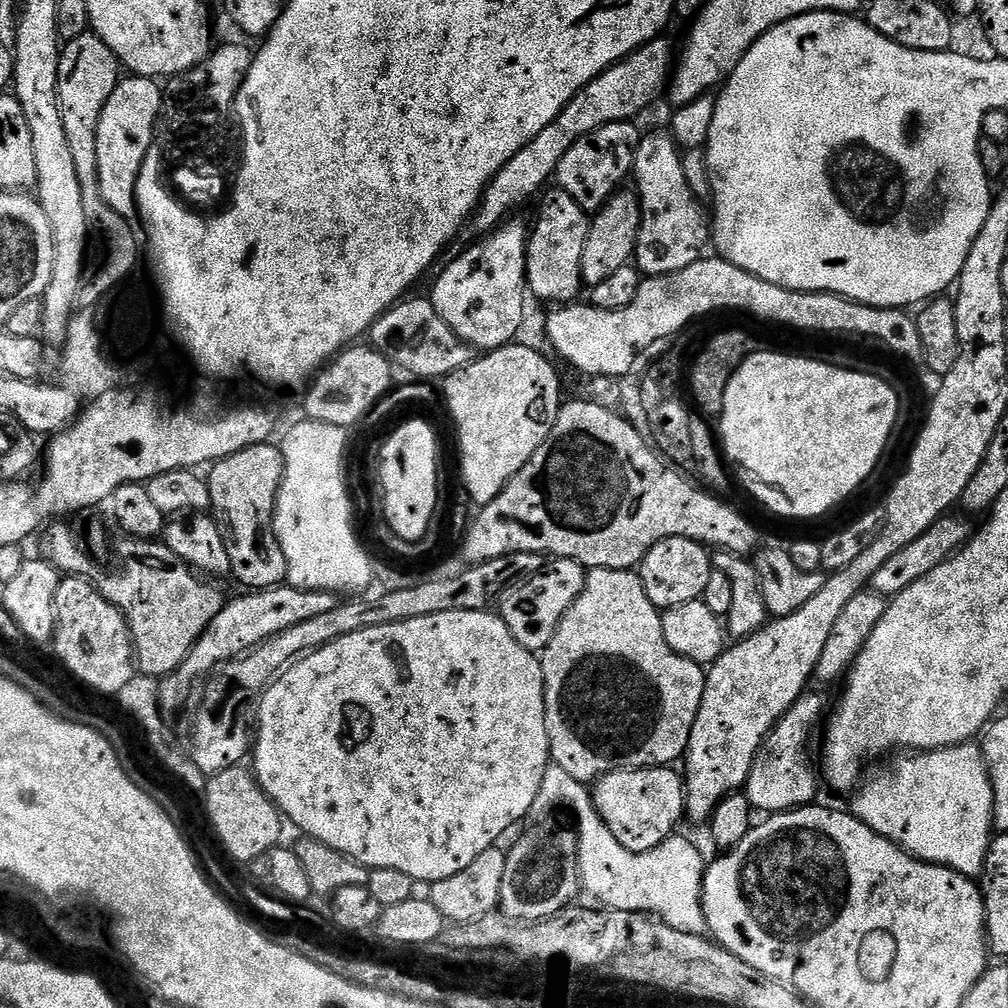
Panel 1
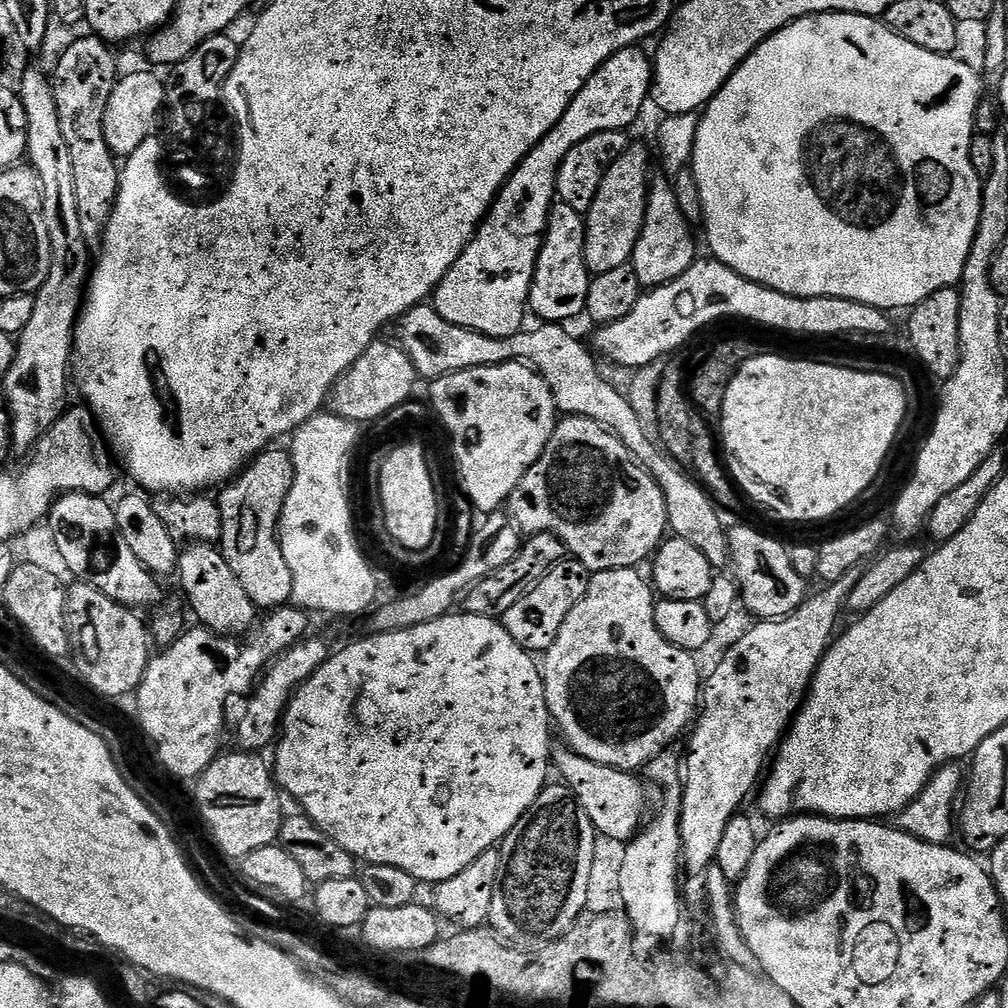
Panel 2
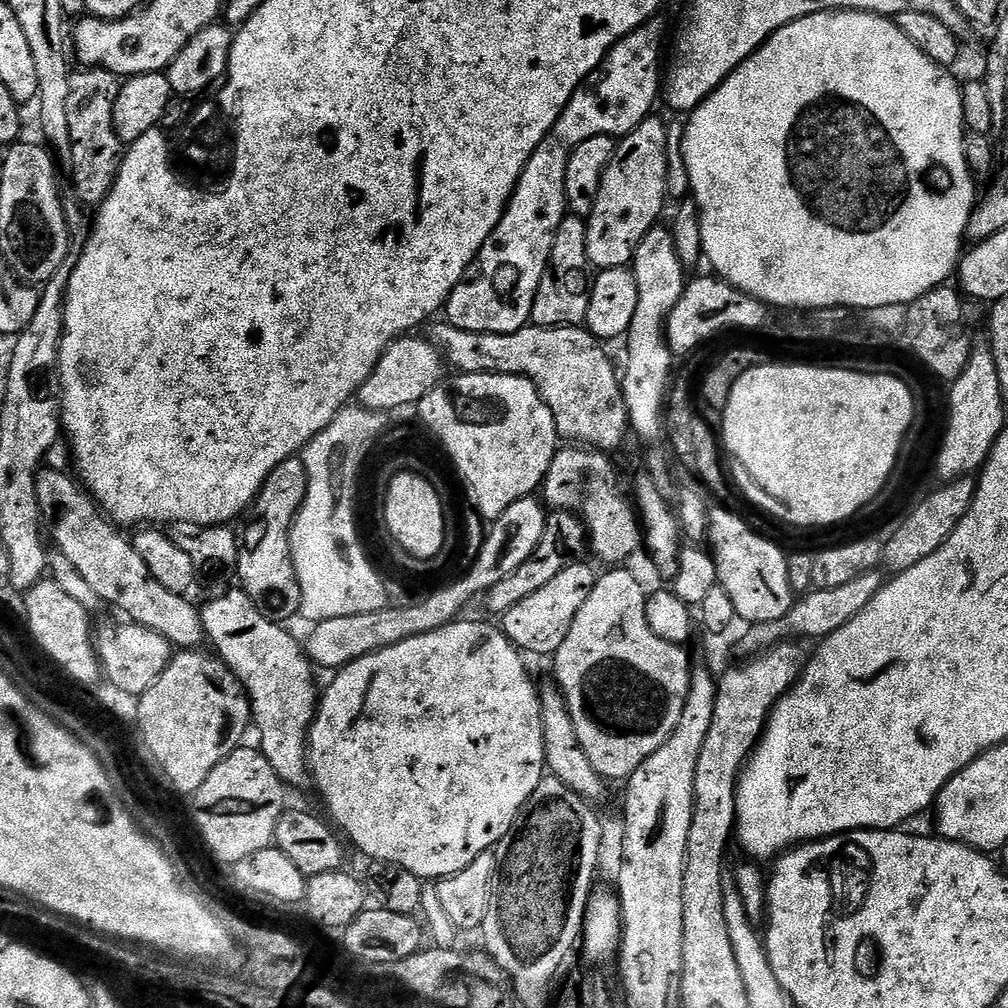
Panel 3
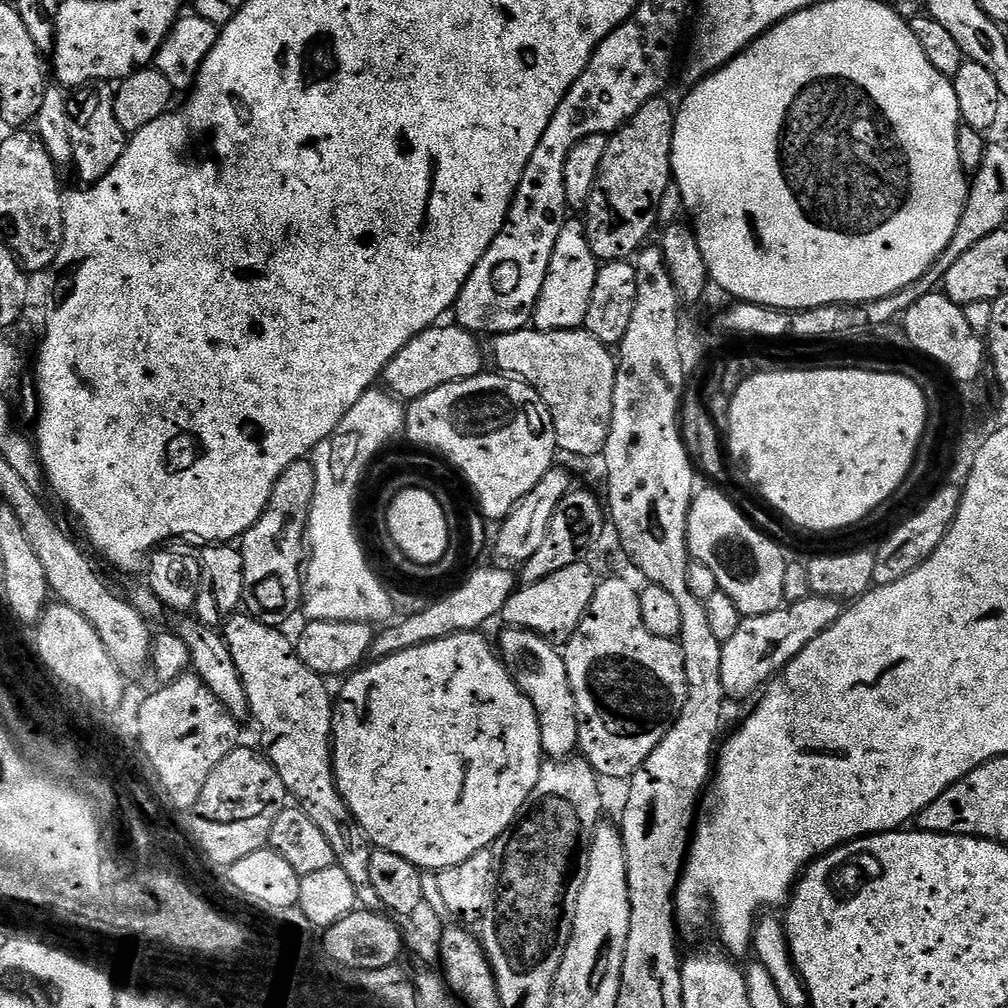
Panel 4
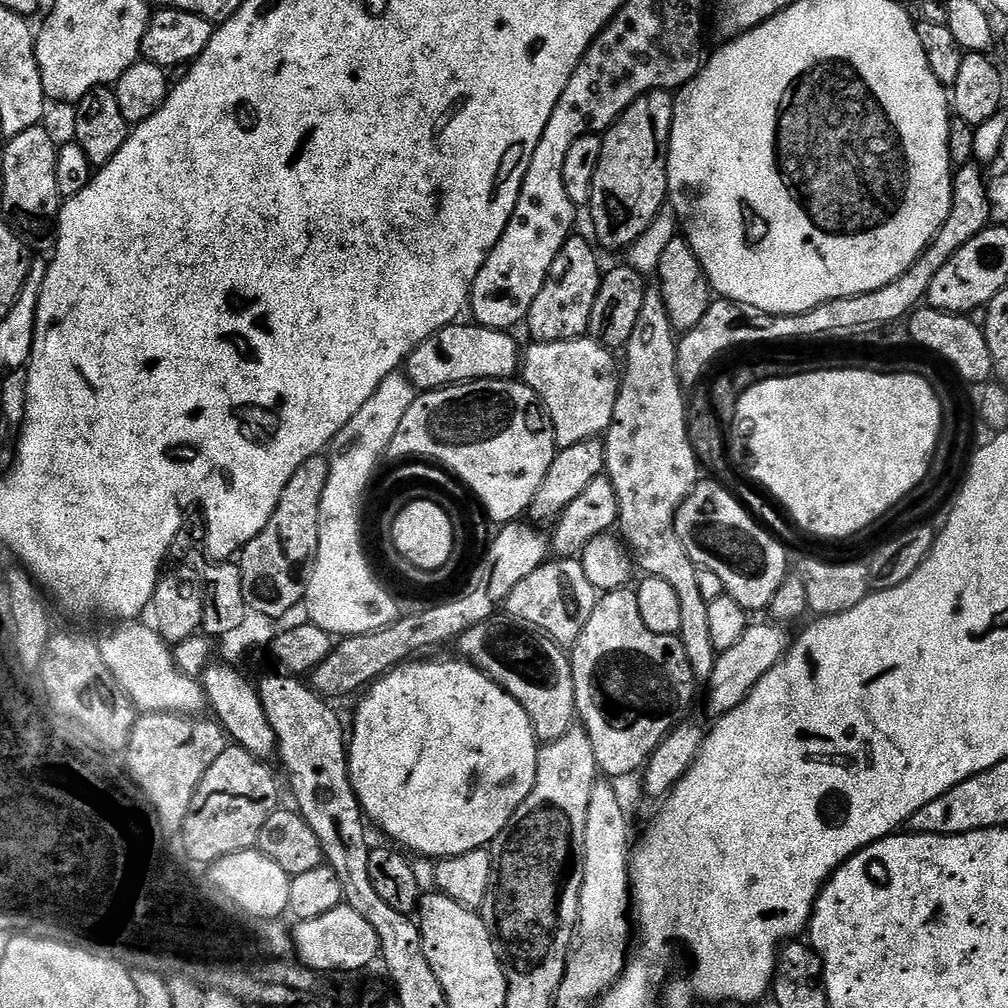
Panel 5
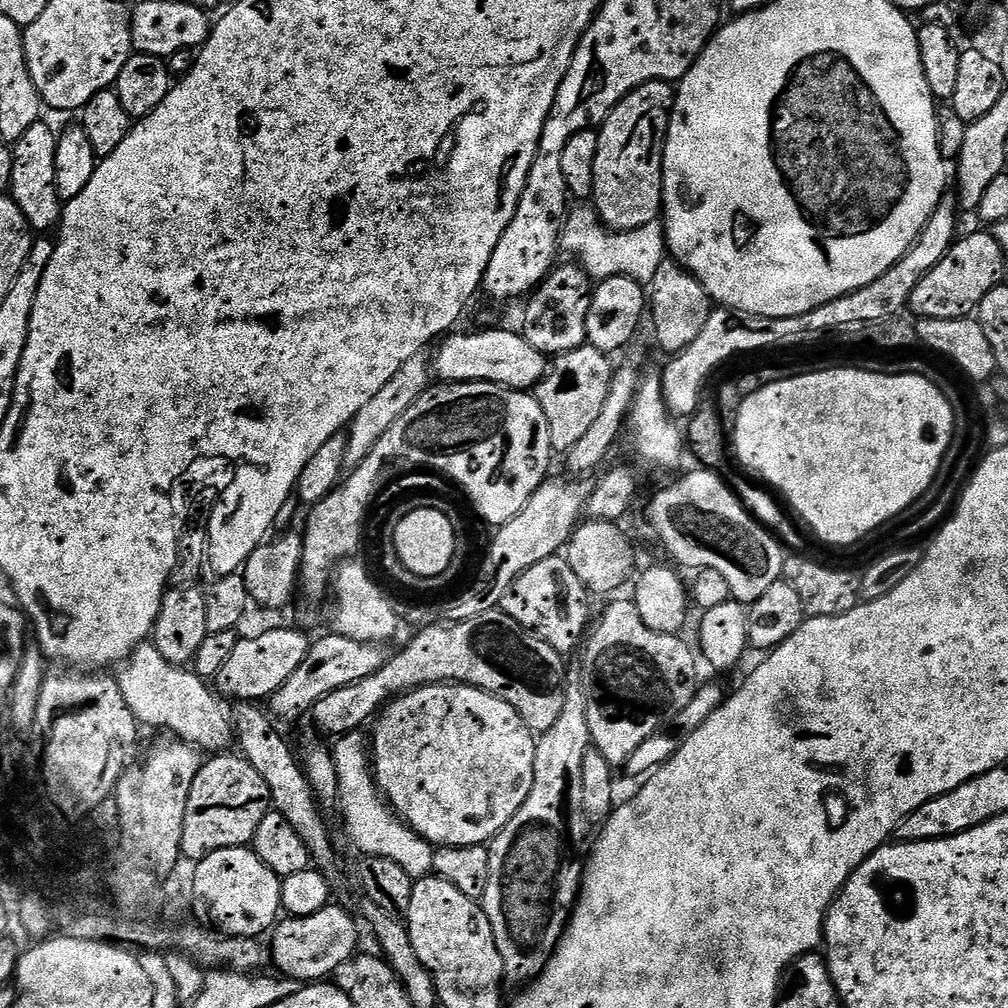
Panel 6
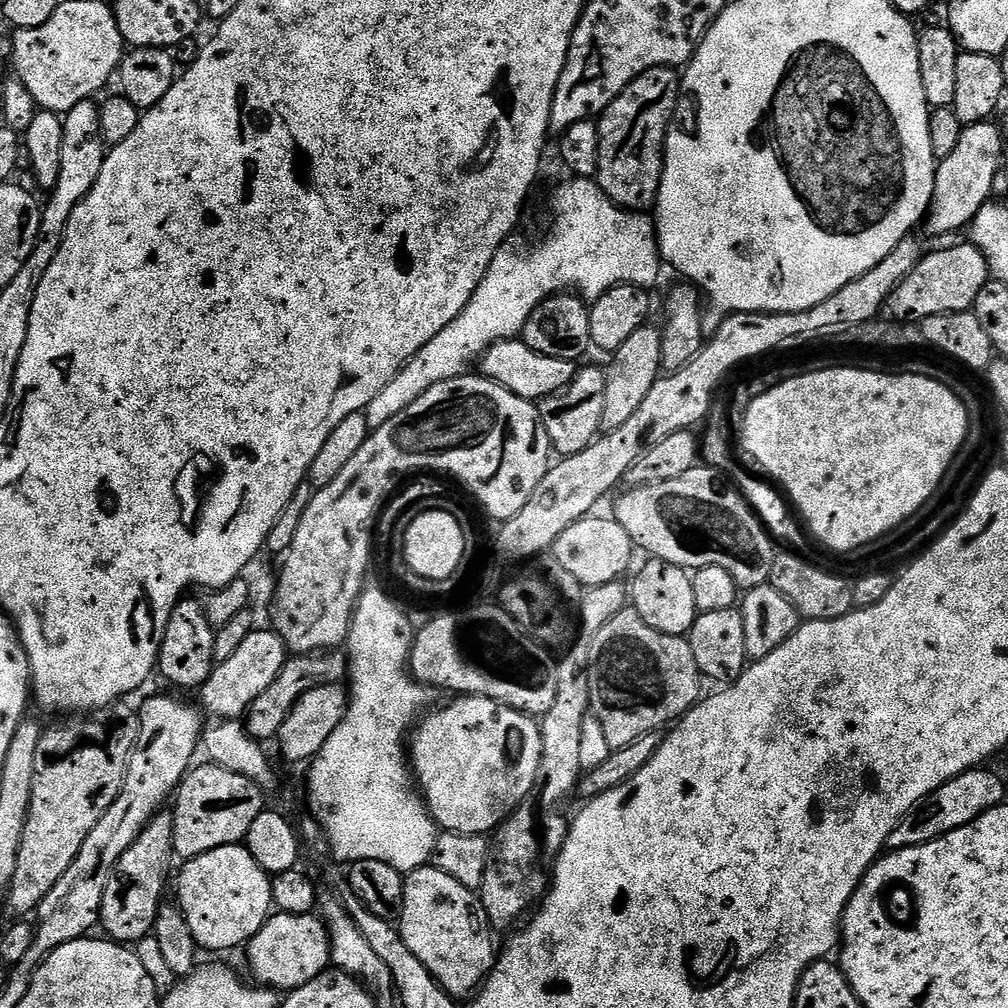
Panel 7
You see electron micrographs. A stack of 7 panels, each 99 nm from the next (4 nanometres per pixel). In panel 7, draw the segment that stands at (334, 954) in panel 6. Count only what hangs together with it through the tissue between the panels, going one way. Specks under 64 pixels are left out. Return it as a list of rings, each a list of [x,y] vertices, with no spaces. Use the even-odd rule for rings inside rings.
[[[276,912],[268,917],[267,922],[254,934],[254,938],[249,940],[246,945],[248,952],[248,968],[252,971],[251,979],[257,985],[273,990],[279,990],[287,994],[298,986],[306,986],[318,974],[329,971],[332,955],[330,954],[330,938],[328,937],[328,927],[320,919],[319,915],[299,916],[298,914],[286,914]]]

